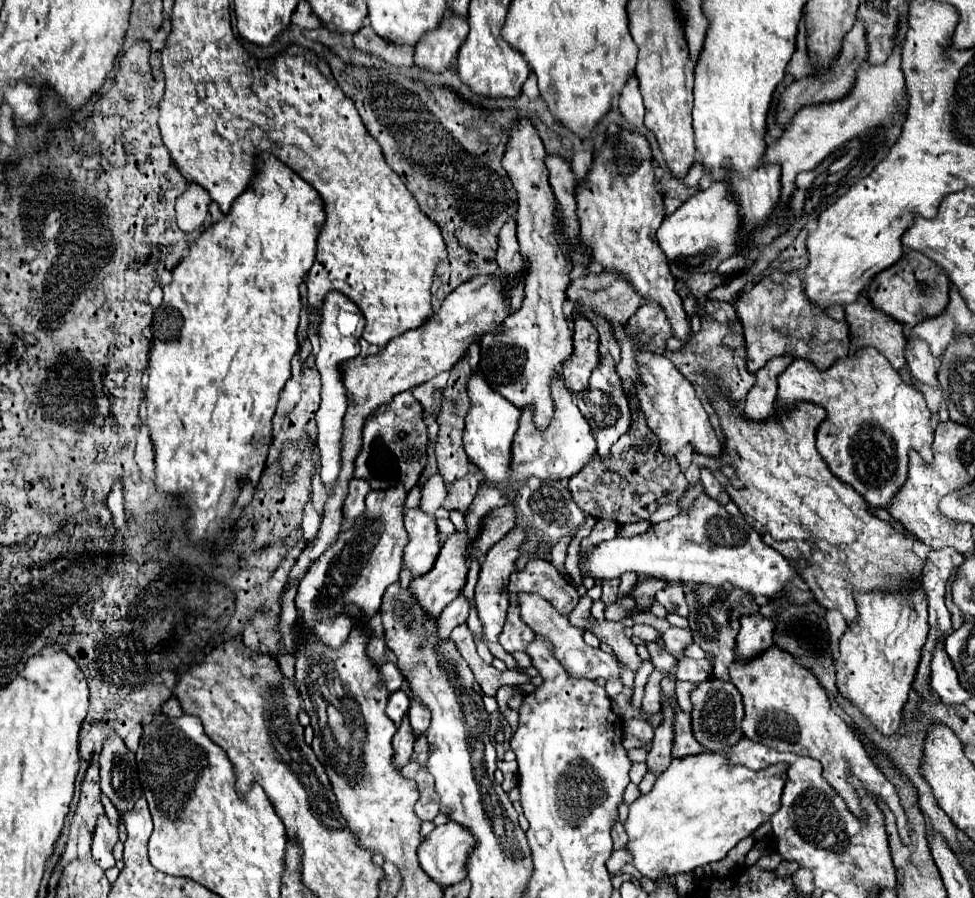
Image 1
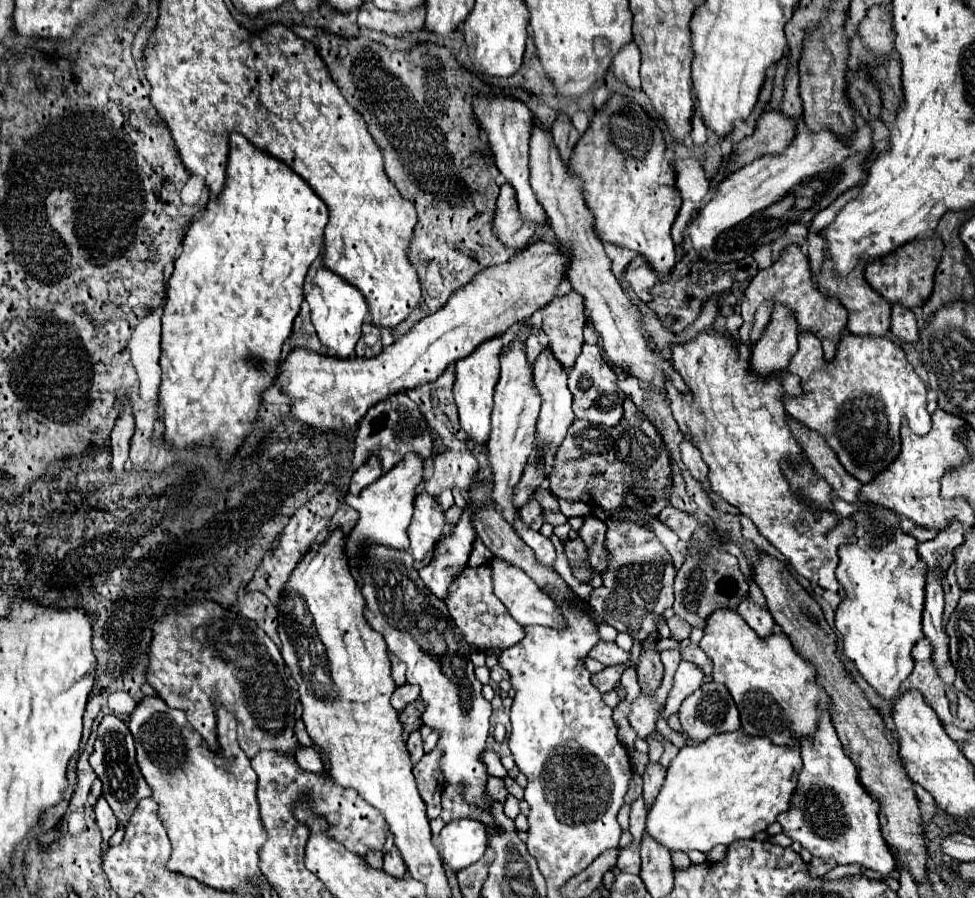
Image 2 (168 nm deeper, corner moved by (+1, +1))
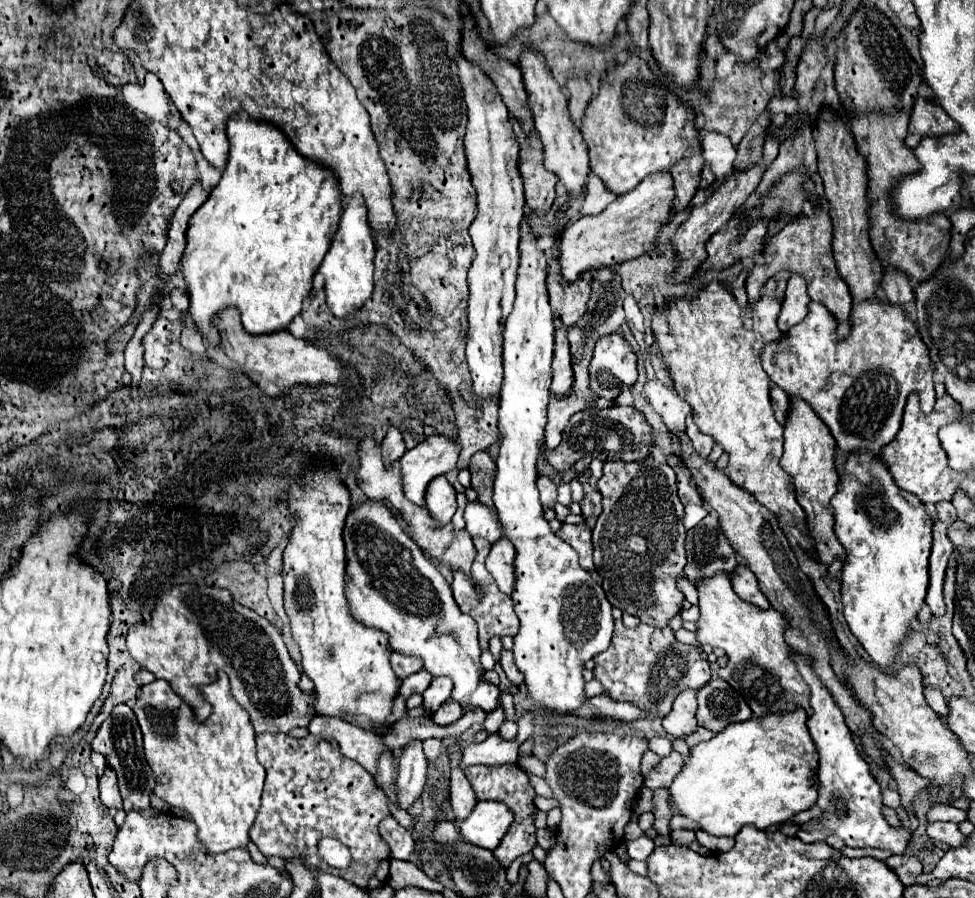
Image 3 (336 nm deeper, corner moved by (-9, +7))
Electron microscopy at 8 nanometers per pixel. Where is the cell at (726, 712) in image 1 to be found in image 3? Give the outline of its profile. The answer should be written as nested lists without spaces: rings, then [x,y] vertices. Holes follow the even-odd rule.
[[[713,678],[711,682],[707,682],[697,692],[697,700],[699,724],[715,734],[733,722],[743,722],[753,716],[745,698],[721,678]]]

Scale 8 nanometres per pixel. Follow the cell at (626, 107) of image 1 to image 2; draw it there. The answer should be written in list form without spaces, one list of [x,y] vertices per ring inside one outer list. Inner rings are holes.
[[[631,42],[631,46],[621,50],[613,58],[613,74],[615,74],[615,78],[619,78],[619,82],[623,82],[633,92],[641,90],[641,80],[639,80],[639,48],[635,46],[635,42]]]

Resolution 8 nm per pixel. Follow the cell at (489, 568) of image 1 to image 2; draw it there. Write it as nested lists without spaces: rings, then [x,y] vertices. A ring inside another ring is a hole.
[[[529,500],[525,504],[525,508],[519,510],[519,518],[525,526],[531,526],[533,530],[539,530],[543,526],[543,514],[541,514],[541,506],[537,506],[537,502]]]

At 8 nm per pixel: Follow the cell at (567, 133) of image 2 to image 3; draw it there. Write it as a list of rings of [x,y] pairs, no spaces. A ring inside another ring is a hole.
[[[571,78],[567,82],[567,90],[571,94],[571,100],[569,100],[569,112],[571,112],[571,118],[575,122],[581,122],[583,120],[583,114],[585,114],[585,108],[587,108],[587,102],[591,98],[591,84],[589,84],[589,78]]]

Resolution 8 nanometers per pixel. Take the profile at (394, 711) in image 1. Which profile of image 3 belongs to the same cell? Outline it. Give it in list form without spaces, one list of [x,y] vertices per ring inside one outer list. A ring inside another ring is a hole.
[[[425,670],[415,672],[413,676],[409,676],[409,678],[405,678],[405,680],[401,682],[399,692],[401,692],[405,698],[409,698],[409,696],[415,694],[415,692],[425,692],[425,688],[429,688],[431,680],[433,680],[433,676],[431,676],[429,672],[425,672]]]

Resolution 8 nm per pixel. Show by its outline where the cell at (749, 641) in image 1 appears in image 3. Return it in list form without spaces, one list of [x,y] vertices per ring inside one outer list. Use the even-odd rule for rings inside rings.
[[[737,566],[731,574],[731,584],[733,584],[733,590],[741,596],[741,600],[745,602],[751,602],[759,608],[771,608],[771,604],[767,602],[767,598],[759,592],[759,586],[757,586],[757,580],[753,576],[753,572],[747,568],[747,566]]]

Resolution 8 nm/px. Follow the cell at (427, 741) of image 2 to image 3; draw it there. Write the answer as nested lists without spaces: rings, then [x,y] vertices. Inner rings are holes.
[[[447,698],[447,700],[441,704],[441,708],[433,714],[433,722],[437,722],[439,726],[449,726],[449,724],[457,722],[461,716],[463,716],[461,704],[459,704],[457,700]]]

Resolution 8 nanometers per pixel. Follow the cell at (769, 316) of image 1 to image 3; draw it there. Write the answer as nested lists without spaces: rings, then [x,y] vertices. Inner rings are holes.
[[[817,206],[811,216],[799,216],[793,220],[793,224],[787,224],[781,232],[777,232],[763,248],[763,264],[755,264],[751,270],[751,276],[745,282],[745,290],[749,294],[749,300],[755,302],[759,298],[761,286],[775,276],[779,270],[789,270],[791,274],[801,274],[807,282],[807,290],[811,300],[827,304],[829,312],[839,320],[847,322],[851,312],[851,292],[845,280],[839,276],[831,252],[831,240],[833,240],[833,224],[829,214]]]

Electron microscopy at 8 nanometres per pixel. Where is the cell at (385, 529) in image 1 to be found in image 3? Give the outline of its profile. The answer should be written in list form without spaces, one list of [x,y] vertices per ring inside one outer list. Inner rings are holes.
[[[443,434],[429,436],[413,450],[407,450],[399,460],[405,496],[415,504],[423,504],[425,488],[431,482],[431,478],[451,472],[457,464],[457,458],[459,442]]]

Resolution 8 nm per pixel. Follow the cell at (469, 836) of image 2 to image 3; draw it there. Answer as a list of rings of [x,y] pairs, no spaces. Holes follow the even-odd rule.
[[[495,800],[477,802],[471,816],[459,824],[461,834],[475,846],[493,850],[499,846],[513,822],[513,810]]]

